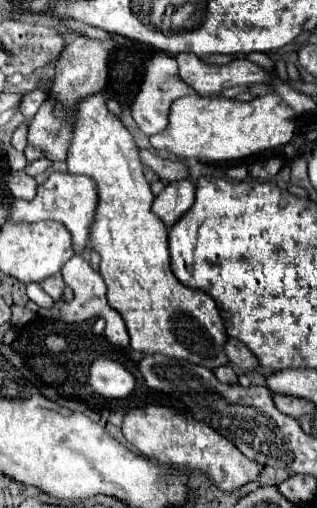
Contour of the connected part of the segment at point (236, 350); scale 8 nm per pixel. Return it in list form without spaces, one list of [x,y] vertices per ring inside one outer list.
[[[231,337],[231,339],[227,341],[227,345],[225,345],[225,351],[227,351],[227,355],[229,355],[231,365],[243,369],[243,373],[245,373],[245,371],[255,371],[255,369],[259,367],[259,361],[257,361],[257,357],[253,355],[253,351],[249,351],[249,347],[245,347],[239,339],[233,339],[233,337]]]

